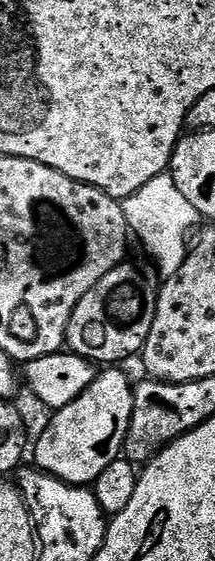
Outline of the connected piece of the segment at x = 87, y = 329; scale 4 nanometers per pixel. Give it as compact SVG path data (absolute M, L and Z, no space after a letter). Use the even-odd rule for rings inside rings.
M116 266L75 308L65 333L68 349L94 364L121 364L124 358L140 355L151 332L157 311L158 291L153 290L137 266ZM105 362L105 363L101 363Z

